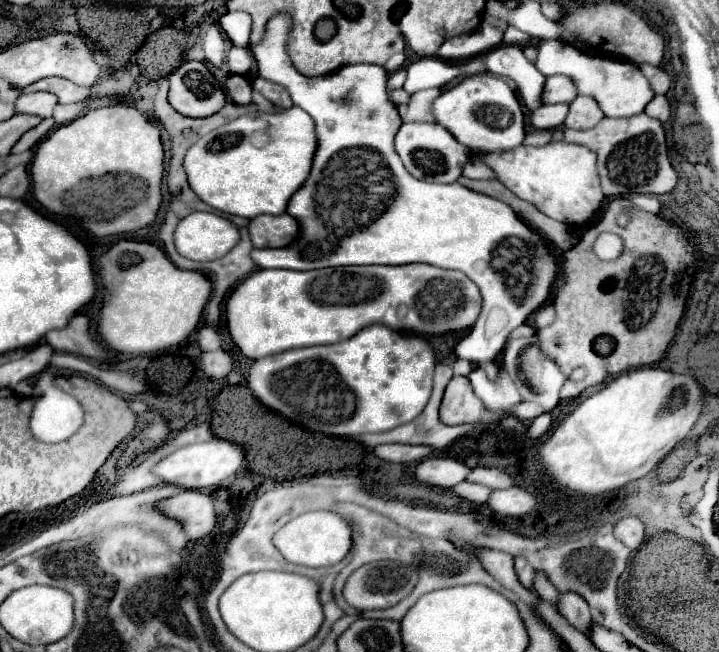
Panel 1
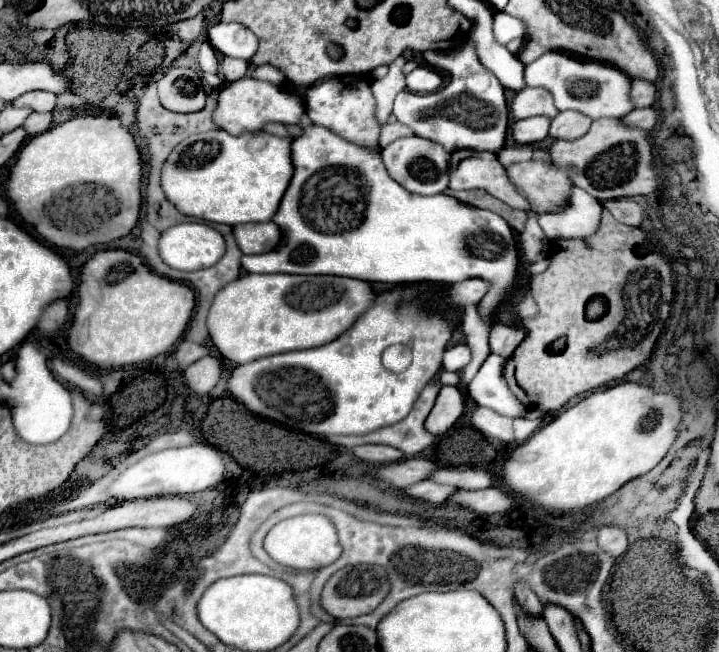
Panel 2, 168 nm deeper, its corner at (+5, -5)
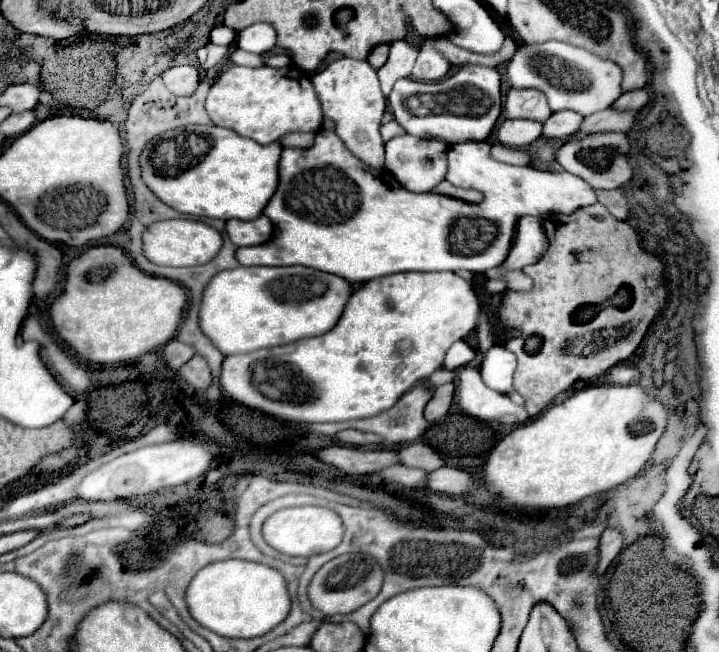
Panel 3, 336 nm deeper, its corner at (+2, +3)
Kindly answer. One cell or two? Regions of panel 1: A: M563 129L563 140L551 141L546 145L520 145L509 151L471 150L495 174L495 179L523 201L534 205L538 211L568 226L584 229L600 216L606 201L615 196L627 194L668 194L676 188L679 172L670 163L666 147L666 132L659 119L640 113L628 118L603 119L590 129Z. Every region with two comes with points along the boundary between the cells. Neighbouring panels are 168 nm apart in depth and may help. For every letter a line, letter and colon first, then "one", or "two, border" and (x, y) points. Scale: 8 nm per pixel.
A: two, border (563, 140), (583, 144), (595, 153), (596, 172), (599, 175), (601, 191), (608, 198)

